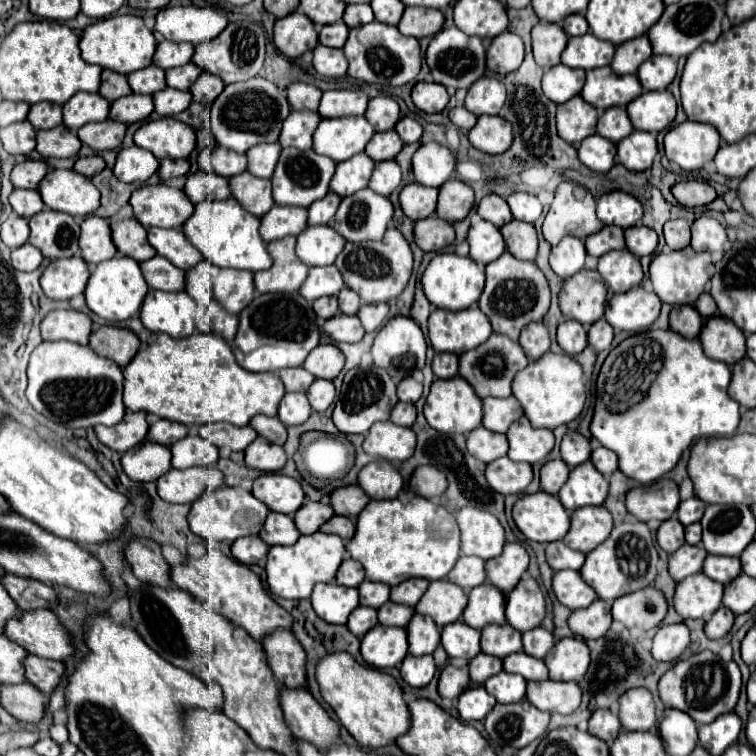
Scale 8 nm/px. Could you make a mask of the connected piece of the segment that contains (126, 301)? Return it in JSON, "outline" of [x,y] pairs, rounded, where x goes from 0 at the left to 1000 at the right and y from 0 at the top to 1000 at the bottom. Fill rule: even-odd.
{"outline":[[[156,339],[143,347],[132,347],[124,354],[111,392],[114,392],[116,407],[124,415],[130,415],[132,421],[138,421],[143,426],[164,426],[185,413],[185,402],[190,399],[193,386],[196,386],[196,376],[185,360],[183,347],[175,341],[167,341],[167,339]]]}

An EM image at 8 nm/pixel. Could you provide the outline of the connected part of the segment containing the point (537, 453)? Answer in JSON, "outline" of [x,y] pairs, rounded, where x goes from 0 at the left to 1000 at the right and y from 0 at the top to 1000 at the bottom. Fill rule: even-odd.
{"outline":[[[696,553],[683,556],[672,574],[675,585],[672,606],[680,611],[698,611],[706,614],[712,608],[720,608],[728,595],[733,593],[733,574],[722,566],[704,566],[704,561]]]}

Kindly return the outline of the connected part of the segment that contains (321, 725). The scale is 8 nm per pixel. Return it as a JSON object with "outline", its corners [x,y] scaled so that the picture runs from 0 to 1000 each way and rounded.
{"outline":[[[370,910],[370,934],[386,974],[407,979],[423,995],[447,981],[447,958],[402,910]]]}

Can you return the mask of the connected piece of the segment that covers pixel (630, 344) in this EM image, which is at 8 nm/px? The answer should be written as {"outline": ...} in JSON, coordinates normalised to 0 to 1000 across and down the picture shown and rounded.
{"outline":[[[854,437],[823,450],[799,476],[788,505],[788,537],[780,571],[817,603],[820,622],[847,638],[860,640],[886,624],[902,598],[923,579],[968,577],[979,561],[979,537],[960,521],[966,487],[958,479],[931,471],[923,450],[897,444],[892,437]]]}

